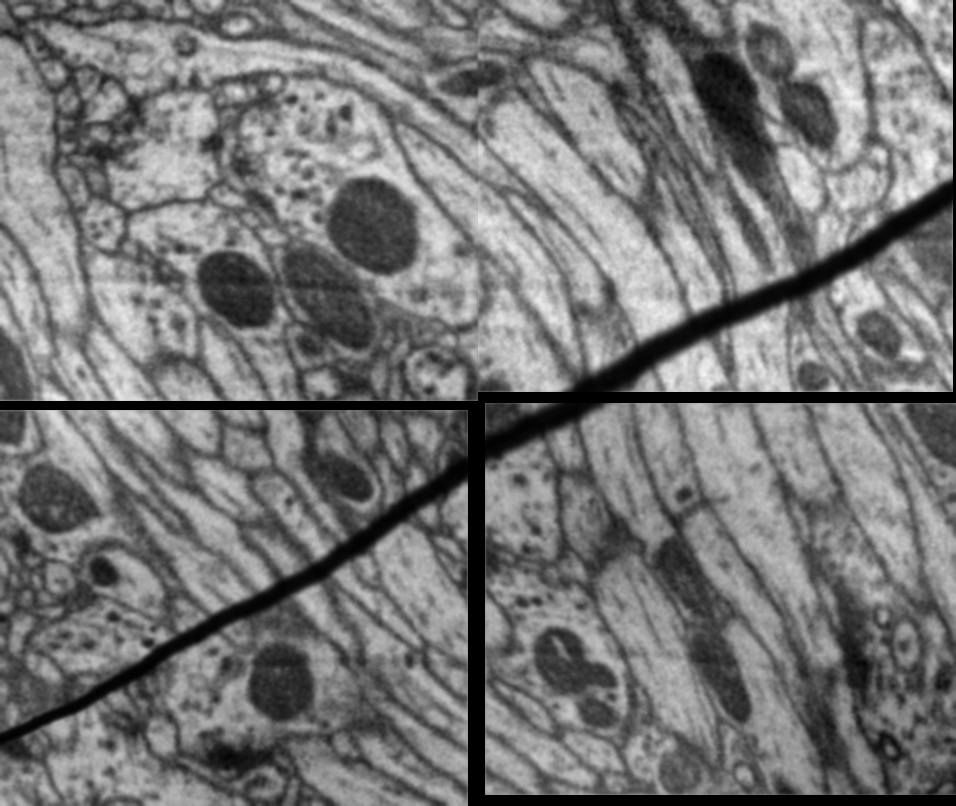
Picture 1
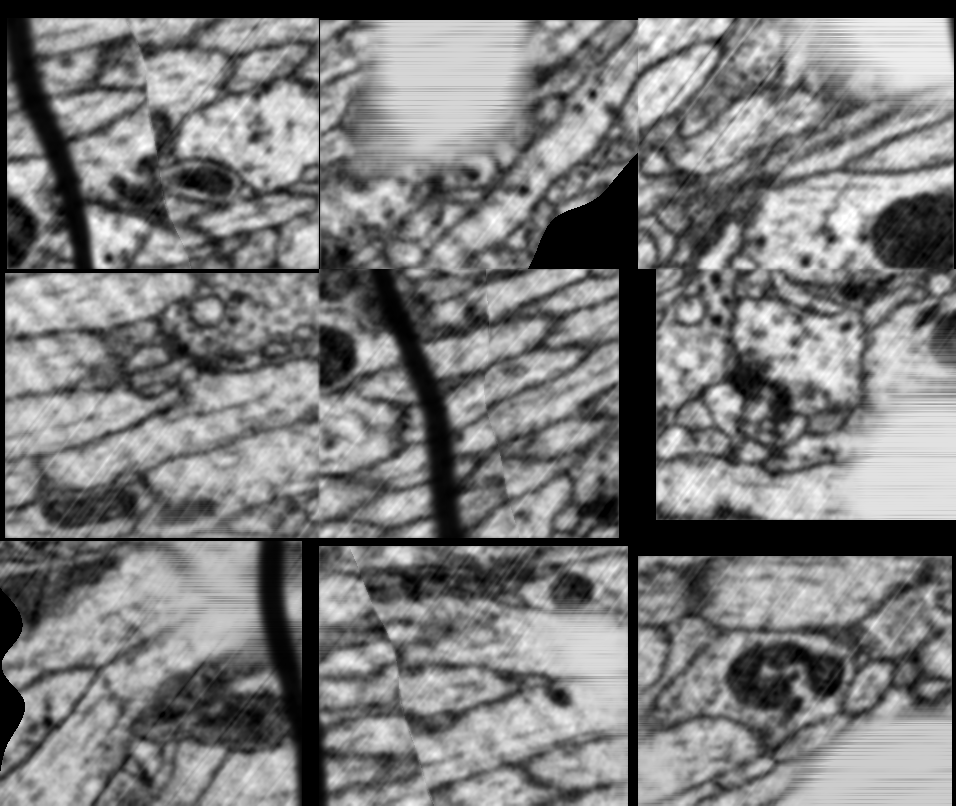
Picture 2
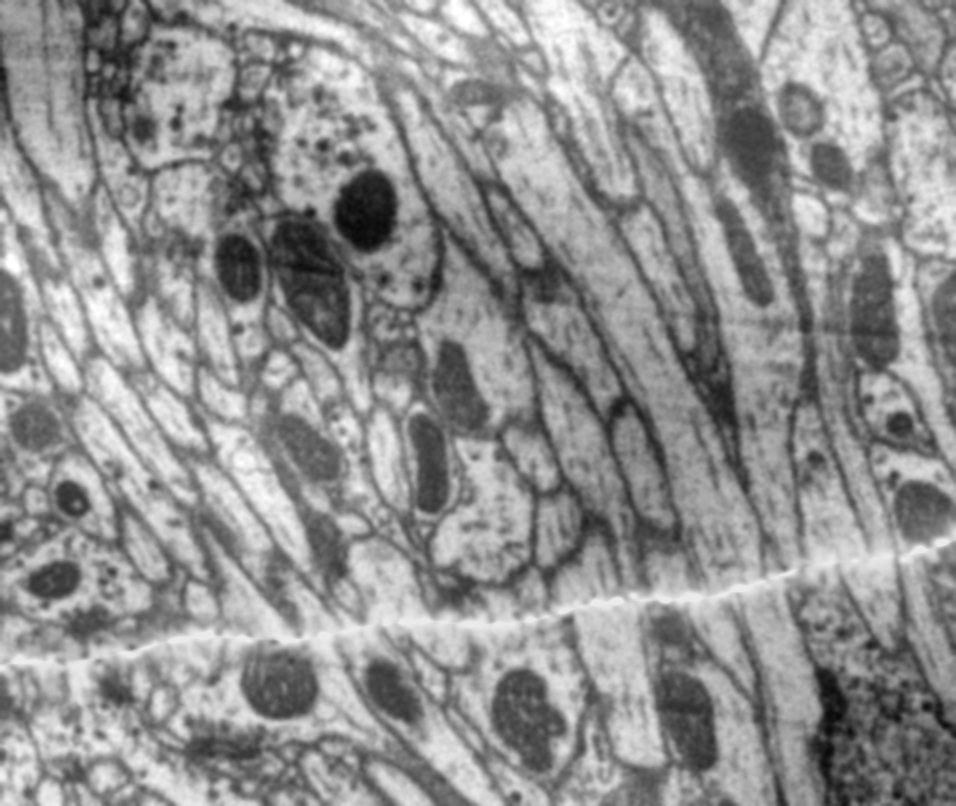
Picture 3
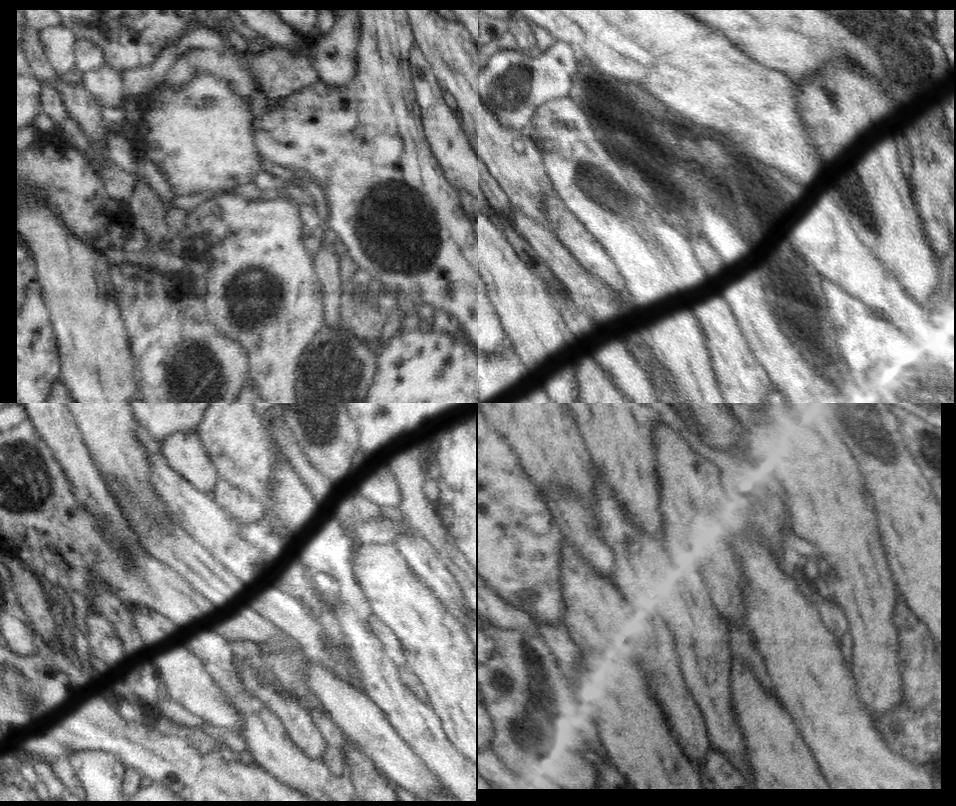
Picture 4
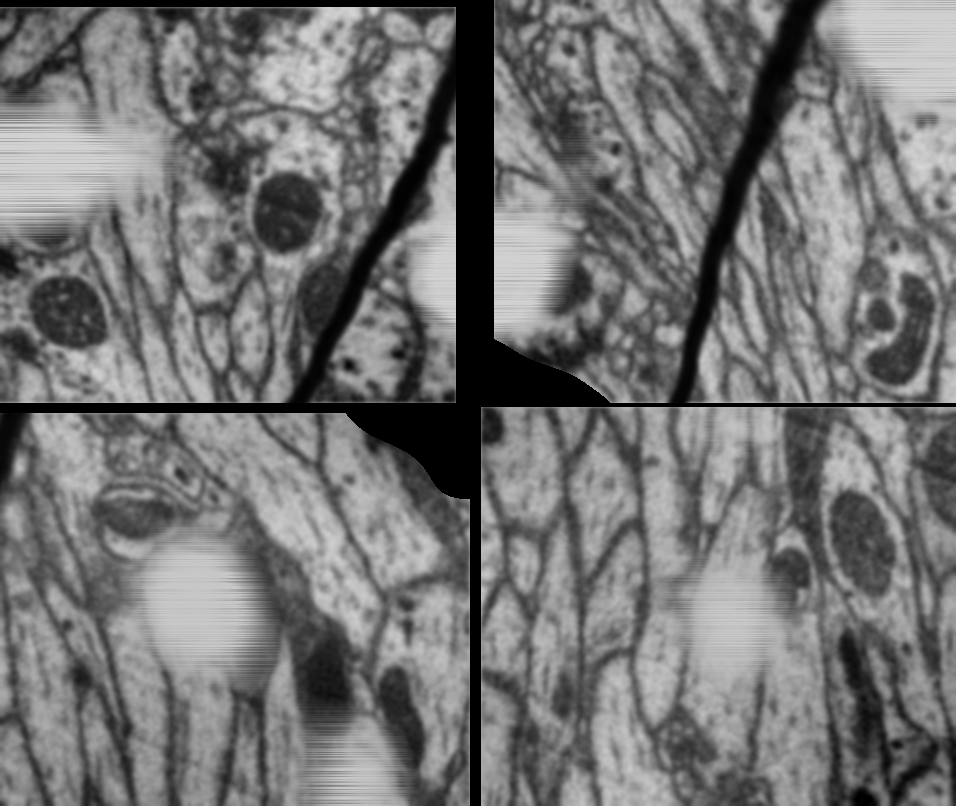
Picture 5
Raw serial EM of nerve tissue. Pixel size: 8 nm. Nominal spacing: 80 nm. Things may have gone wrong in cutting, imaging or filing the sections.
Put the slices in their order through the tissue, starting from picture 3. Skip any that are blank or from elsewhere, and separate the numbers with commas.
3, 1, 2, 5, 4

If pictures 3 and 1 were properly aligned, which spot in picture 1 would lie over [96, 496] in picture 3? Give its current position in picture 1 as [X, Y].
[125, 562]

